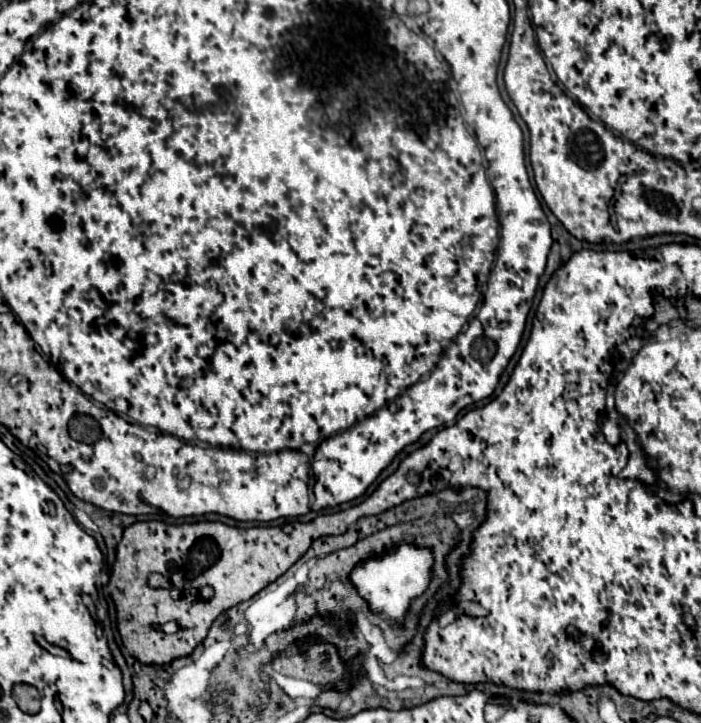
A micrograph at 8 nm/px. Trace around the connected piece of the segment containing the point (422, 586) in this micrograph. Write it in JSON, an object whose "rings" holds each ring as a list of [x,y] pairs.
{"rings":[[[403,544],[395,550],[395,554],[383,552],[379,560],[361,562],[351,572],[351,582],[355,584],[357,592],[369,602],[373,612],[385,614],[401,624],[409,602],[427,590],[431,580],[431,564],[433,554],[429,548],[415,548],[413,544]]]}

